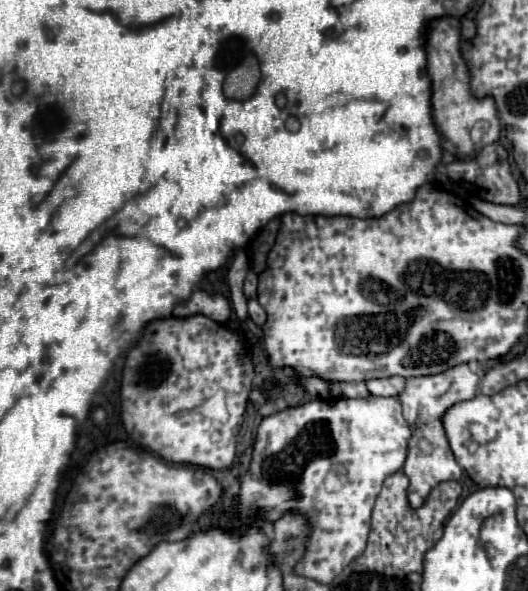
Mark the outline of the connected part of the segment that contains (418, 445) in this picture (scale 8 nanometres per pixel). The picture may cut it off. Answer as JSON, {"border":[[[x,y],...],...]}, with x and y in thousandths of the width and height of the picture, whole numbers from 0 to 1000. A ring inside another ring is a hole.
{"border":[[[869,616],[847,629],[824,636],[775,640],[767,663],[756,670],[763,684],[763,707],[782,724],[771,758],[771,778],[763,785],[763,799],[775,805],[771,846],[778,860],[794,860],[809,849],[813,832],[847,812],[869,812],[873,792],[850,758],[843,728],[839,728],[839,701],[866,680],[892,677],[907,667],[907,636],[888,626],[888,616]]]}

